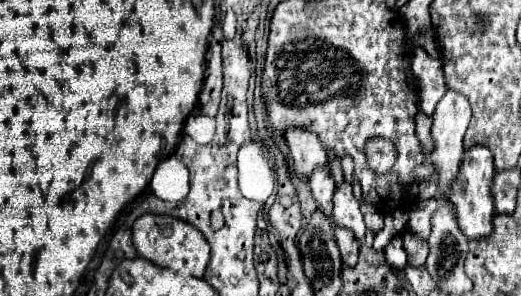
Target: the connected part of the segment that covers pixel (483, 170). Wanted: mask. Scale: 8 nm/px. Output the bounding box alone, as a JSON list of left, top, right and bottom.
[449,145,495,239]

